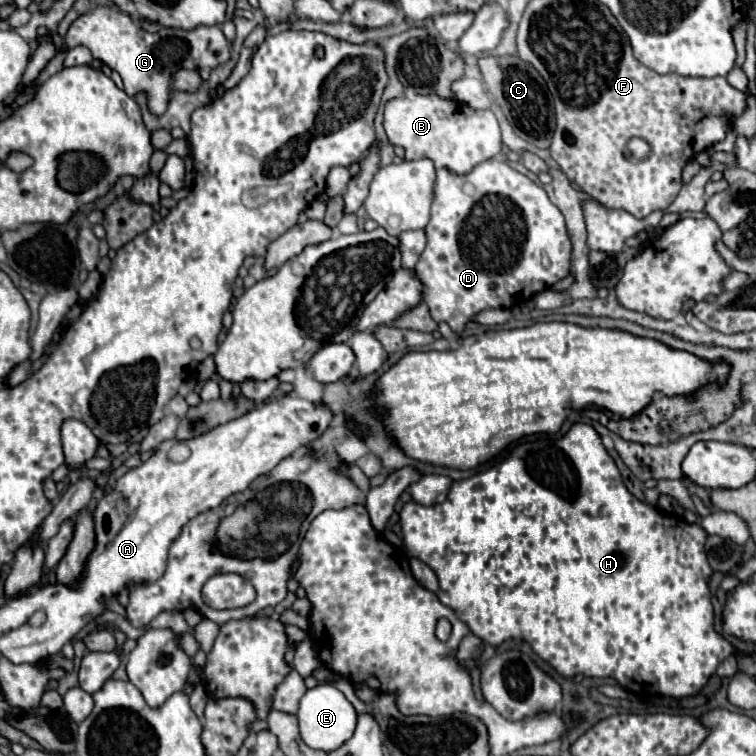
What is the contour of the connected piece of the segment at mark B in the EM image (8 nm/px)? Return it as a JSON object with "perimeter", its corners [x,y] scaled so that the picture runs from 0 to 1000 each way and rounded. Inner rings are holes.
{"perimeter":[[[577,124],[524,130],[508,146],[511,180],[521,193],[537,198],[537,212],[569,209],[577,222],[593,222],[601,230],[619,230],[627,220],[661,204],[661,167],[648,146],[624,146],[603,132],[587,132]]]}

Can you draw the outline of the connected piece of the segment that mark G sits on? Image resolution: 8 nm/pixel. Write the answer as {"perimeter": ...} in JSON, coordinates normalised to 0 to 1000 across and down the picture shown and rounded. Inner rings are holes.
{"perimeter":[[[132,5],[122,8],[114,19],[103,21],[93,32],[85,56],[90,63],[119,63],[124,77],[143,85],[161,101],[164,119],[169,127],[177,127],[180,122],[190,119],[198,130],[201,148],[214,148],[220,143],[230,93],[235,93],[238,87],[249,87],[251,93],[286,90],[304,77],[304,58],[294,45],[291,34],[262,34],[249,42],[233,37],[214,37],[209,40],[209,45],[198,45],[188,40],[172,21],[156,16],[153,11]]]}

